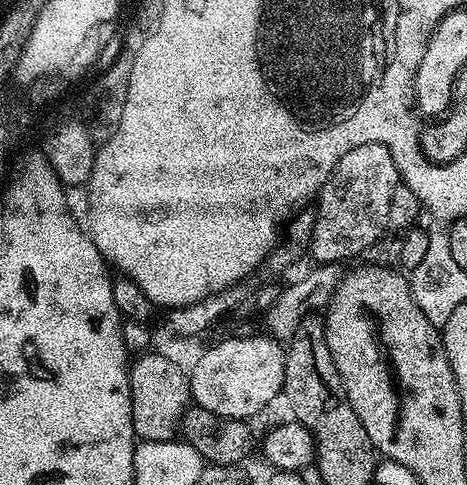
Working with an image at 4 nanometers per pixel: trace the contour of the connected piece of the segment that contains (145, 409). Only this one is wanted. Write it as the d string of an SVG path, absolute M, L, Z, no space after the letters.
M154 351L141 353L135 359L138 361L129 365L132 426L139 441L164 442L179 435L182 415L191 407L192 397L187 373L178 369L176 361Z

